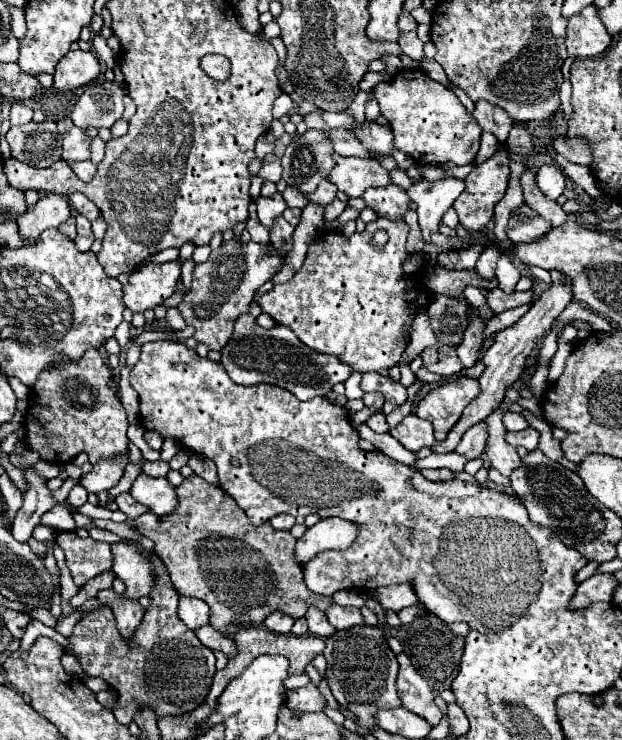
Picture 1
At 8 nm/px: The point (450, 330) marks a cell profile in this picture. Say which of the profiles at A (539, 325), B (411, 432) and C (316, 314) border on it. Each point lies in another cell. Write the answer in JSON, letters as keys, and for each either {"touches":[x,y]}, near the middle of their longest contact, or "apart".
{"A":"apart","B":"apart","C":{"touches":[430,302]}}

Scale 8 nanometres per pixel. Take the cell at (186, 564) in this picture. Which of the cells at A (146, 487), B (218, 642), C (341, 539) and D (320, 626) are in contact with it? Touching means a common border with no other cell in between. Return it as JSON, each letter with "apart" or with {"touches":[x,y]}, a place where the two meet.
{"A":{"touches":[171,511]},"B":{"touches":[215,628]},"C":{"touches":[293,555]},"D":{"touches":[315,608]}}

